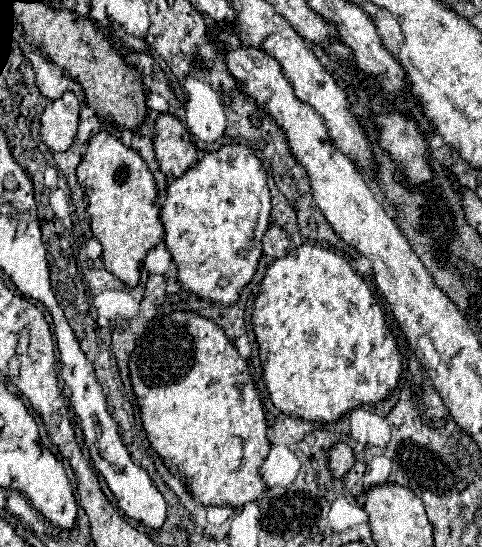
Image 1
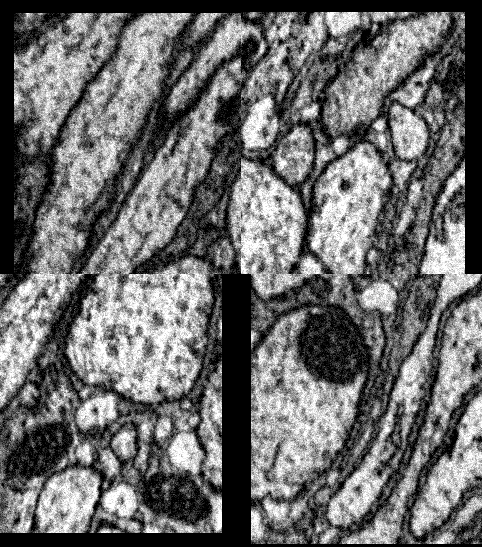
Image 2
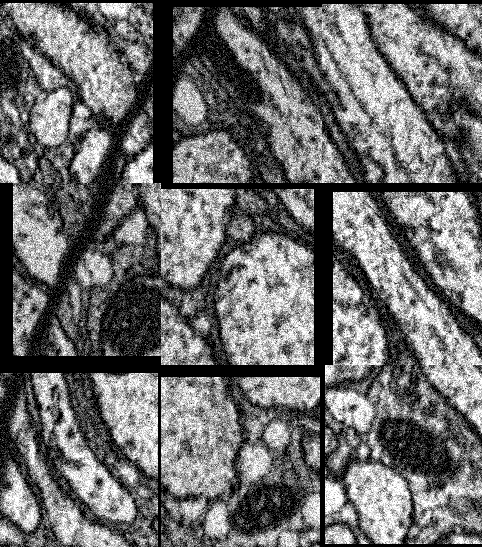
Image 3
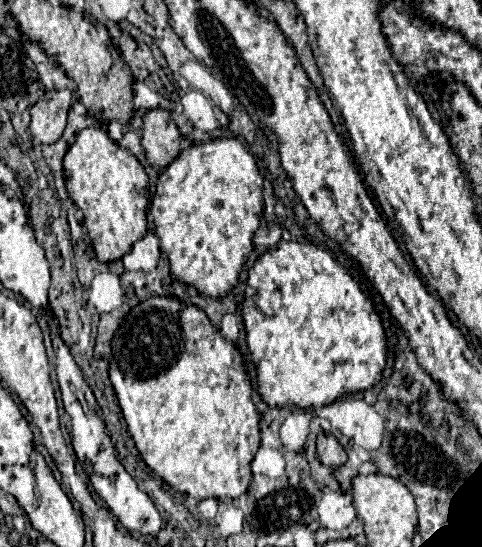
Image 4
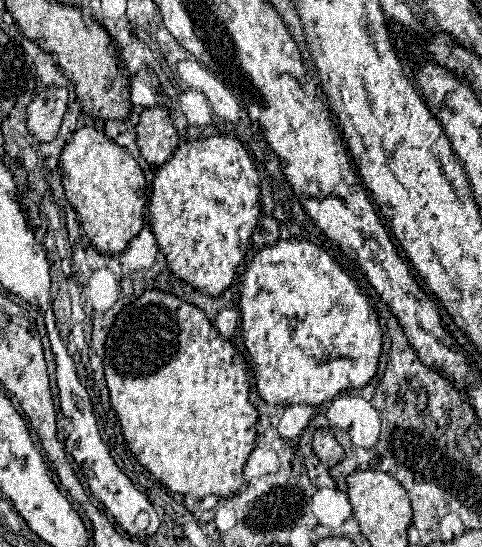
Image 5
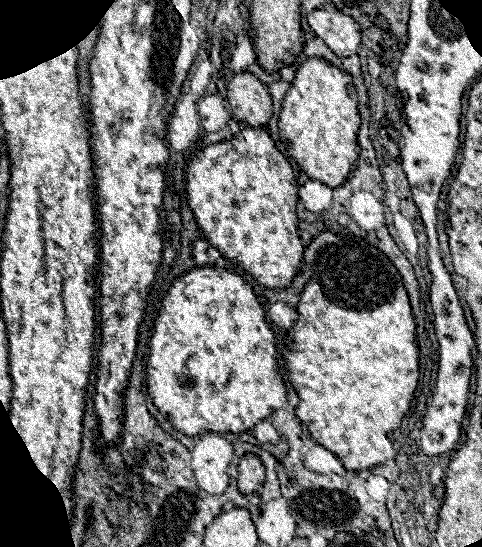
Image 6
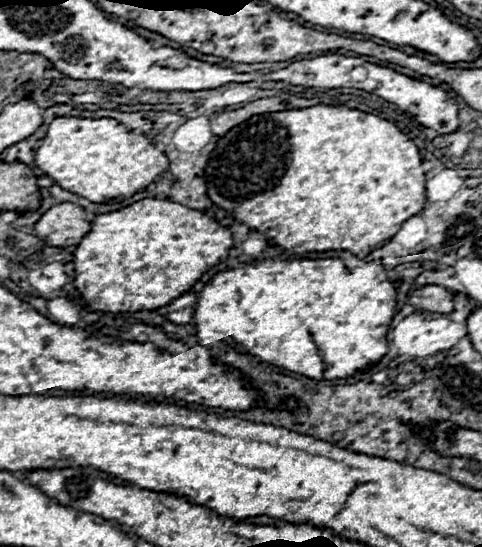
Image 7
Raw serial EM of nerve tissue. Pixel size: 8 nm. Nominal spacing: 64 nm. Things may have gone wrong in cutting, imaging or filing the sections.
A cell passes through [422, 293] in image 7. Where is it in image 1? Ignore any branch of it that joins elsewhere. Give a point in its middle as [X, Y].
[341, 458]

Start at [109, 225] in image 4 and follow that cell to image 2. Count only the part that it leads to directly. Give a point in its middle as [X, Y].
[348, 196]

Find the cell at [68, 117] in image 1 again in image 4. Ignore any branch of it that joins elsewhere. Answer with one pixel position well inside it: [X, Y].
[47, 119]

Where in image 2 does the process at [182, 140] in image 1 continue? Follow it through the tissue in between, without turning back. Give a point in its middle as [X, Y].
[294, 156]

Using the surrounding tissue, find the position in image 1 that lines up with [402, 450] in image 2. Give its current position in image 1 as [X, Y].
[89, 453]

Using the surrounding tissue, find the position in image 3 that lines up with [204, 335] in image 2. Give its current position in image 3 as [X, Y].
[228, 339]

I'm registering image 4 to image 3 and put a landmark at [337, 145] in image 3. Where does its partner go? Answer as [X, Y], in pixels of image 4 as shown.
[343, 138]

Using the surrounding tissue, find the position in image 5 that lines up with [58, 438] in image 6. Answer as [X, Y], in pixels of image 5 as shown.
[479, 325]

